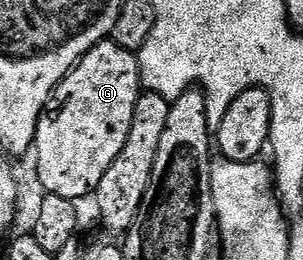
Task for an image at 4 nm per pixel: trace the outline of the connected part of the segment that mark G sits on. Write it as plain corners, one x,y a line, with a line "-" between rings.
112,39
102,40
94,46
82,60
59,82
59,86
49,95
45,109
37,120
37,133
33,139
32,151
37,152
37,180
51,196
81,202
85,195
96,193
103,174
115,162
135,114
135,102
141,97
141,65
132,52
114,44

